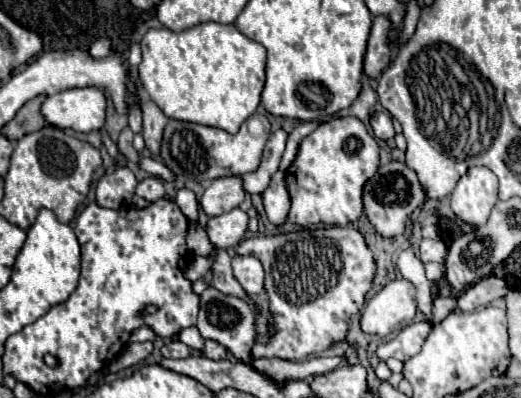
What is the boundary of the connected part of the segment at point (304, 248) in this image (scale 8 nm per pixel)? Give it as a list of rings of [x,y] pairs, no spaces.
[[[329,227],[329,229],[301,229],[293,233],[281,233],[271,237],[249,237],[243,239],[235,253],[253,255],[263,263],[265,269],[265,291],[269,295],[269,311],[273,315],[273,333],[265,343],[257,343],[251,351],[255,359],[285,359],[299,361],[343,341],[349,333],[349,319],[363,307],[363,297],[371,289],[375,273],[375,261],[371,249],[357,229]]]

